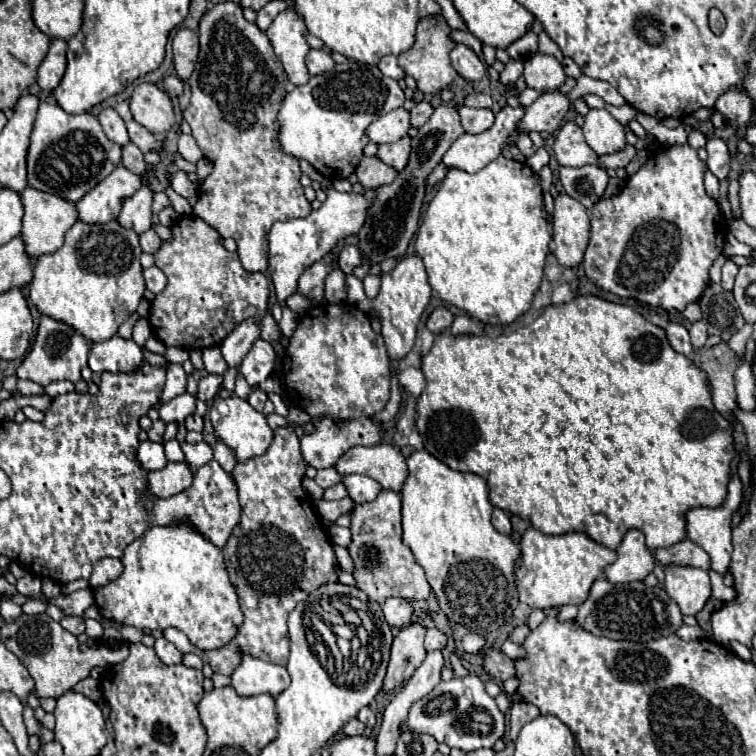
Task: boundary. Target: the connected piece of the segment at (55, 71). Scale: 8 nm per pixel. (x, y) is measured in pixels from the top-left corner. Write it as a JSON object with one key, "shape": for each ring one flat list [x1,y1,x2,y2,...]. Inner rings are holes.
{"shape":[[60,38,52,40,52,46,44,58,44,62,38,68,38,86,42,90,54,90,66,70,66,42]]}

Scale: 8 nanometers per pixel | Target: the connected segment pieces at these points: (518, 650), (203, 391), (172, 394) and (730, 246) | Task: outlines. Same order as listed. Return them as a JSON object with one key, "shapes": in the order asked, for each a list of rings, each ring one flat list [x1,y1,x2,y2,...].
{"shapes":[[[506,640,506,642,502,644,502,652,504,652,510,660,518,660,518,658,526,656,526,650,522,648,522,644,516,644,516,642,512,642,512,640]],[[210,374,210,376,202,378,202,380,200,380,200,386,198,386,196,398,198,398,198,400,204,400,204,402,216,398,216,396,218,396,218,390,220,390,220,384,222,384,222,376]],[[168,364,168,380,162,392,162,402,168,402,186,392,186,372,180,364]],[[728,236,728,238,726,238,724,256,748,256,748,254,752,254,752,252,754,252,752,246,738,242,734,236]]]}

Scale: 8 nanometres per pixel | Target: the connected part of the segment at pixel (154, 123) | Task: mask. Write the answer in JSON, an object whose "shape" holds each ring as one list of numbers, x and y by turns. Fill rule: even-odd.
{"shape":[[140,84,130,98,130,110,138,124,156,136,164,136,174,124,174,110,170,96,156,84]]}

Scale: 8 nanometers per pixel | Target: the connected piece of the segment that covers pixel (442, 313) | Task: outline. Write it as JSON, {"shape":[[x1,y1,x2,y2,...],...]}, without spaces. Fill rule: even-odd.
{"shape":[[436,308,428,320,426,320,426,328,434,334,440,334,442,330,448,330,452,326,452,320,454,320,454,314,448,310,448,308]]}

